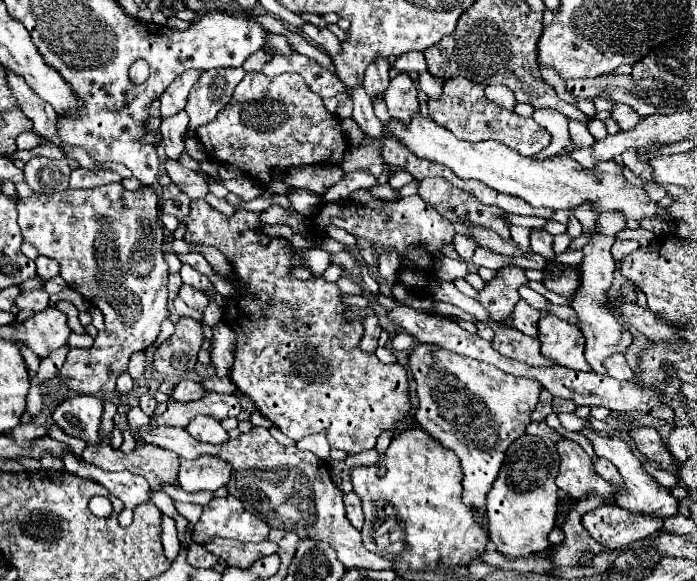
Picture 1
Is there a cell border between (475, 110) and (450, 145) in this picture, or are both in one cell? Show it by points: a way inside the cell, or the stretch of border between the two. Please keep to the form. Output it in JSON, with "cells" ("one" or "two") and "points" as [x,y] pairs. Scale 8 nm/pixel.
{"cells":"two","points":[[429,118],[436,121],[440,126],[451,130],[456,138],[463,140],[497,140],[509,146],[512,150],[516,150],[522,156],[532,157]]}

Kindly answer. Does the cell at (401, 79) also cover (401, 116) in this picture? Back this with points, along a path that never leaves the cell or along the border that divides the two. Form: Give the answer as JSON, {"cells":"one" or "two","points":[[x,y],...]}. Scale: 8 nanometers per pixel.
{"cells":"one","points":[[396,112]]}

